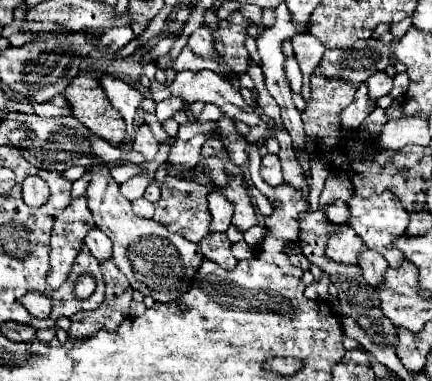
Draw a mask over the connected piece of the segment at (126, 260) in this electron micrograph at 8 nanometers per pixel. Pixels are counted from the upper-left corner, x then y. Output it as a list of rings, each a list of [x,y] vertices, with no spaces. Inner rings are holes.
[[[95,164],[89,172],[93,178],[87,186],[87,204],[95,226],[113,242],[115,266],[127,276],[131,288],[139,290],[143,296],[151,296],[155,302],[165,304],[181,300],[181,296],[189,290],[189,284],[193,284],[197,268],[203,262],[199,246],[169,232],[155,220],[145,220],[133,214],[131,202],[121,196],[119,184],[115,184],[111,178],[107,164]]]

